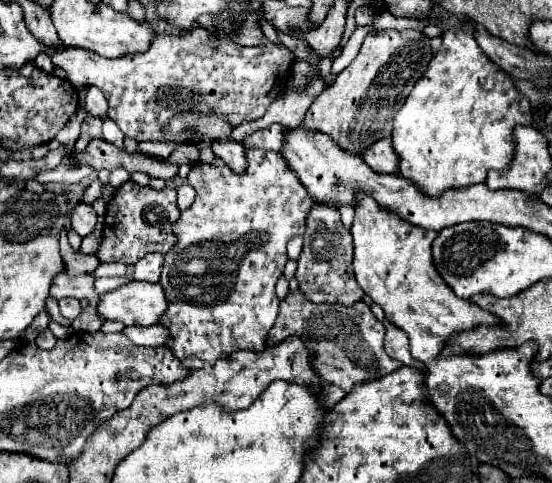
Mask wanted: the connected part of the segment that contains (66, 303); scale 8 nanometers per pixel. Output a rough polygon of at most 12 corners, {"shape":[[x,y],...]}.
{"shape":[[61,298],[61,314],[75,320],[81,314],[77,298]]}

